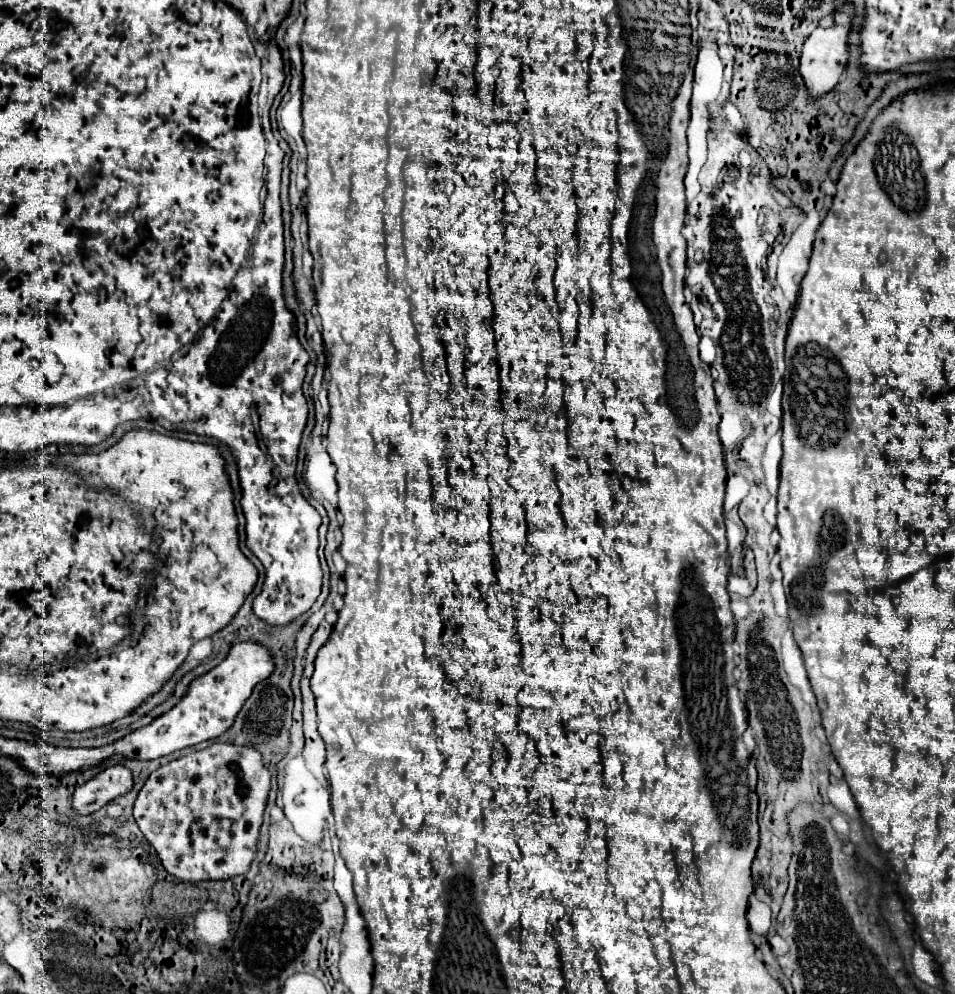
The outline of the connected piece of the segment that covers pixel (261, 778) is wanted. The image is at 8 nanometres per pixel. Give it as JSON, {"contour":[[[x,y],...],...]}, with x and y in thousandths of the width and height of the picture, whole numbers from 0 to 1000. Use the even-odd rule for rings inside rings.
{"contour":[[[224,747],[212,756],[178,766],[163,774],[142,804],[142,828],[163,854],[172,874],[191,886],[241,884],[255,880],[268,858],[274,818],[283,796],[283,778],[266,752]]]}

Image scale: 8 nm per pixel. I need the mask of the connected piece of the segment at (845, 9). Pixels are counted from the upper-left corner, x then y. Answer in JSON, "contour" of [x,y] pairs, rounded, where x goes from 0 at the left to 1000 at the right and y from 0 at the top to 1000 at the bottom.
{"contour":[[[886,1],[884,5],[880,5],[873,13],[871,13],[873,21],[869,27],[859,29],[859,31],[850,31],[848,37],[842,43],[840,55],[838,55],[838,73],[844,81],[844,88],[848,92],[848,96],[859,98],[867,92],[871,92],[871,88],[877,86],[882,73],[886,71],[886,63],[890,57],[890,47],[888,47],[888,37],[892,31],[892,19],[894,19],[894,3]]]}

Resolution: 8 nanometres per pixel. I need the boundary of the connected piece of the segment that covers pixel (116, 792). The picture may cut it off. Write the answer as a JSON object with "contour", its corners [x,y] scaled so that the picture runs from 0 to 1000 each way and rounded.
{"contour":[[[127,768],[109,772],[86,792],[77,796],[77,814],[84,820],[94,820],[119,806],[126,800],[132,800],[138,794],[138,776]]]}

